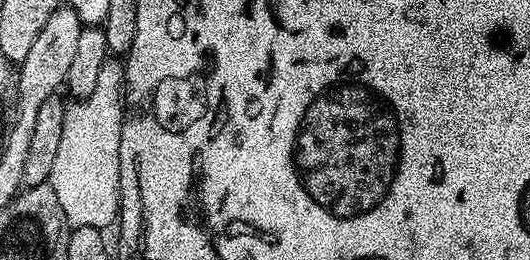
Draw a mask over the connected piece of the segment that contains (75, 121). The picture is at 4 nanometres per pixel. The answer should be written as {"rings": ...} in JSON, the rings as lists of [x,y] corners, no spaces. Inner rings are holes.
{"rings":[[[108,60],[100,68],[100,76],[96,79],[96,88],[87,98],[75,101],[67,109],[63,118],[63,136],[60,150],[53,161],[49,183],[56,192],[56,200],[60,200],[60,208],[64,208],[64,216],[71,227],[87,226],[105,231],[119,221],[120,199],[120,132],[122,131],[122,115],[124,113],[124,66],[121,61]]]}

